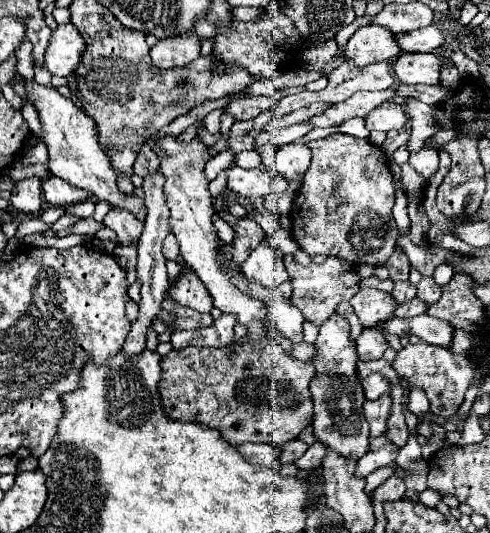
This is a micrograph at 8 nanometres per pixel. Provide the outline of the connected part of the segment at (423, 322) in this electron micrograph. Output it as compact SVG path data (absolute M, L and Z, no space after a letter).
M420 314L414 318L396 318L392 316L388 322L382 324L384 330L396 336L412 336L416 334L422 342L450 348L452 346L452 332L454 328L438 318L432 318L428 314Z

